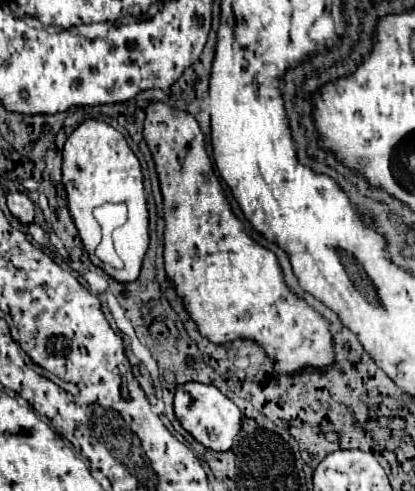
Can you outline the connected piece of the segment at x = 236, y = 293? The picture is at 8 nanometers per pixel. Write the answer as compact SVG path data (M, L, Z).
M150 103L144 141L152 153L162 191L164 269L202 337L214 345L250 339L264 349L274 371L282 375L296 375L308 367L322 371L334 365L328 321L290 291L278 257L254 241L232 213L212 171L198 121L166 103Z

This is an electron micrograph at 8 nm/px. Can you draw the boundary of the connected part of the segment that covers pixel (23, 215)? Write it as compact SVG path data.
M14 191L8 195L8 209L10 213L24 225L30 225L34 221L34 203L26 193Z

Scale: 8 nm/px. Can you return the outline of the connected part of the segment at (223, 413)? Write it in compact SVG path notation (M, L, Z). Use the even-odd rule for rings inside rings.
M202 383L178 385L174 397L174 409L182 427L204 447L212 451L228 451L234 445L234 439L240 431L240 409L214 385L202 385Z

